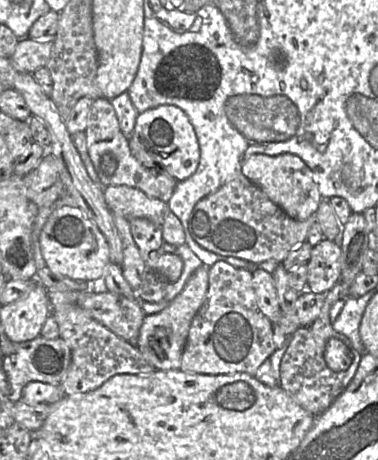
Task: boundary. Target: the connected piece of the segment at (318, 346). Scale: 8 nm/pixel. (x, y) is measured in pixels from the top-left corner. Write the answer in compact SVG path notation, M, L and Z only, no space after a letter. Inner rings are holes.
M339 282L327 293L319 316L309 326L301 326L291 334L280 362L279 387L285 390L296 403L312 415L320 415L337 399L353 379L362 354L356 351L344 335L332 327L330 308L339 298L348 297L350 286L342 286Z

